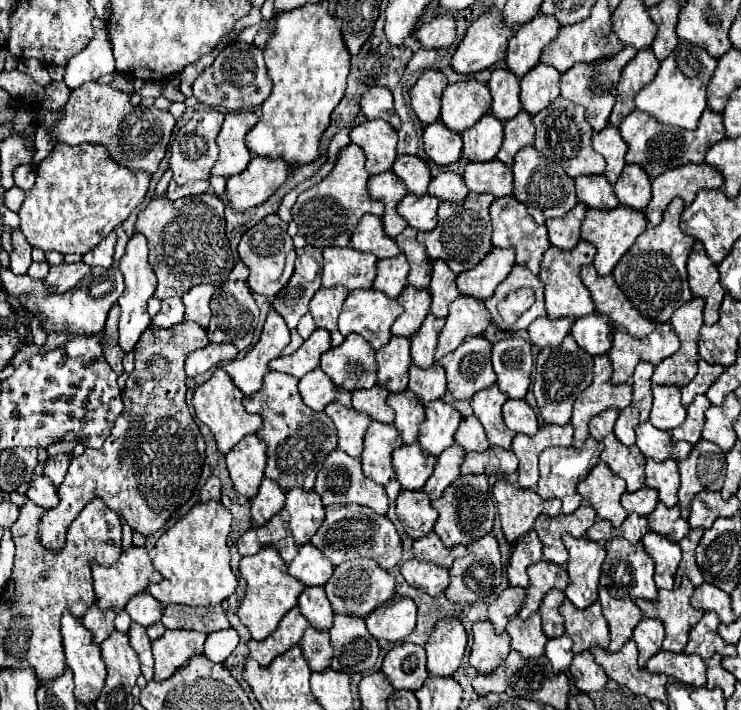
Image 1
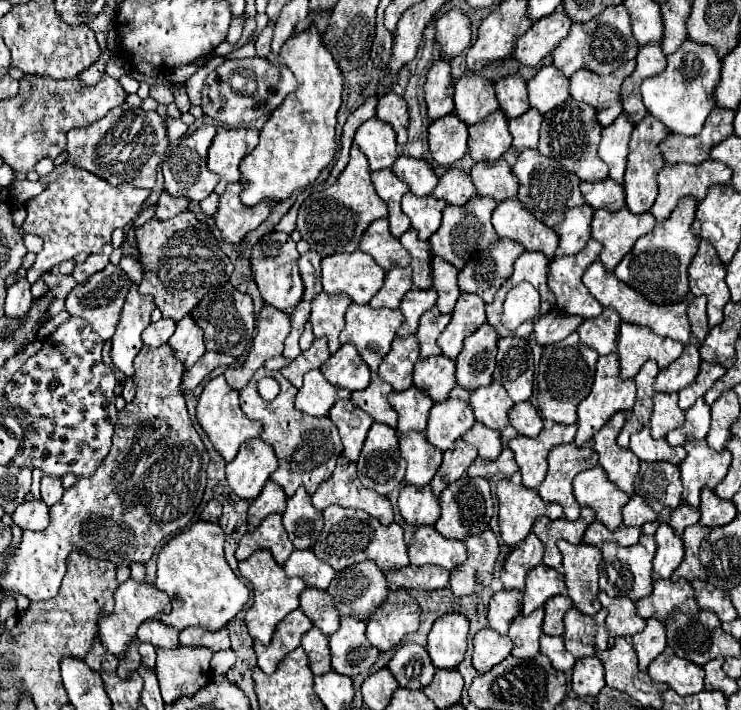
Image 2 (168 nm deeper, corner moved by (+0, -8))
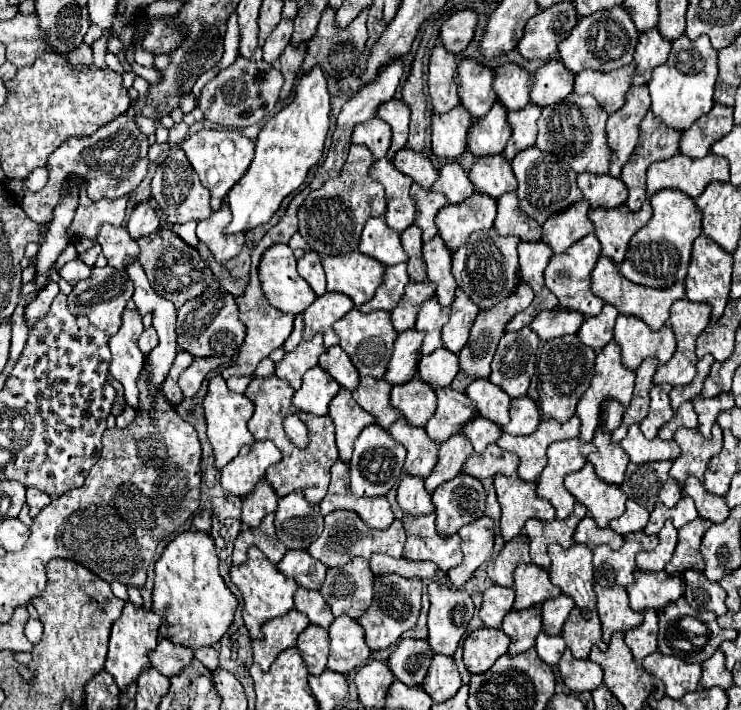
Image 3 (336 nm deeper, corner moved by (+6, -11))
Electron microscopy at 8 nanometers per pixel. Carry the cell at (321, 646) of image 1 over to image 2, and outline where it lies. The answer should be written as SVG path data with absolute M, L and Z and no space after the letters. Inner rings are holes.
M312 628L302 638L302 648L308 654L310 670L314 674L326 674L330 672L330 648L328 648L328 636L324 636L318 628Z

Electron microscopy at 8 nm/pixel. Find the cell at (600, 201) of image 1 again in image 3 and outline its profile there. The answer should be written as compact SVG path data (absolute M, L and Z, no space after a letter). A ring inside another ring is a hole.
M582 173L582 175L578 175L578 187L582 189L582 193L592 209L620 207L628 197L626 185L620 179L612 179L610 175Z

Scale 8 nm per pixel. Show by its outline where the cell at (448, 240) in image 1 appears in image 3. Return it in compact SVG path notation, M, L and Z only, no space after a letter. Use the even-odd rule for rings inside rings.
M472 193L458 205L446 205L436 215L438 235L450 253L466 243L472 231L488 231L496 217L496 199L484 193Z

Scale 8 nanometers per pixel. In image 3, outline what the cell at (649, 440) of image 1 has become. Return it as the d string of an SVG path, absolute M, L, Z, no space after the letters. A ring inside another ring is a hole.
M634 425L628 429L628 437L620 443L622 449L628 453L630 461L634 463L648 463L648 461L672 461L680 455L676 441L662 441L660 437L648 441L640 427Z

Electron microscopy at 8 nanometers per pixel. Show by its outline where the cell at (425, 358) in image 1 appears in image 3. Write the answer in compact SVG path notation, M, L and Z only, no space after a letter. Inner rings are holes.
M432 297L428 303L420 307L418 319L416 319L416 331L424 331L424 343L422 343L422 355L430 355L434 349L442 347L440 329L448 321L450 309L440 307L438 299Z

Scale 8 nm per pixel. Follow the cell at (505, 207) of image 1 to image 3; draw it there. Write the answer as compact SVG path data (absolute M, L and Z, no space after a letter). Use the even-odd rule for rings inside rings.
M506 193L500 199L496 199L496 203L498 215L494 219L494 229L500 235L514 235L522 241L540 241L542 227L520 211L516 193Z

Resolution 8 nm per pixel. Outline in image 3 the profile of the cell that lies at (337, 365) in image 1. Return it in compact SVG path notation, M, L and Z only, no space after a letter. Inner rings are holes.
M340 345L330 347L330 349L320 357L318 365L320 365L330 377L334 377L344 389L354 391L354 389L358 387L360 375L358 375L358 371L356 371L356 367L352 365L350 357L346 355L346 351L344 351Z

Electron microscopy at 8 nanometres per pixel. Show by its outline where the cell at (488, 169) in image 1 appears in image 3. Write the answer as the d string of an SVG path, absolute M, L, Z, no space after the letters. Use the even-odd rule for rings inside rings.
M504 155L478 157L468 171L468 179L472 181L476 191L484 191L494 199L498 199L508 191L516 191L516 177ZM478 187L488 187L488 189L478 189Z

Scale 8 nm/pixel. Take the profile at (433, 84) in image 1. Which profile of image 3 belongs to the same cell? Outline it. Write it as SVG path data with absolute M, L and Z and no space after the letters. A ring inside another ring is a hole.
M434 47L430 55L428 71L428 95L432 111L436 115L448 113L458 105L458 73L456 73L456 55L450 55L444 47ZM454 73L454 83L452 83Z

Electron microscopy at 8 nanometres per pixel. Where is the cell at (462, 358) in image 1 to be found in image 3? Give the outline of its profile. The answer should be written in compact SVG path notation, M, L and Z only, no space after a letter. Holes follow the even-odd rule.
M520 285L516 293L512 293L508 299L504 299L502 303L498 303L496 307L492 309L486 309L486 311L480 311L480 315L476 317L474 325L472 325L472 331L470 331L470 339L468 343L464 345L464 349L458 353L458 365L460 365L460 371L470 377L470 379L486 379L490 375L490 363L492 363L492 355L496 351L496 345L498 345L498 339L502 337L504 333L504 325L506 321L522 311L524 307L528 307L532 303L534 295L532 295L532 289L526 287L526 285Z

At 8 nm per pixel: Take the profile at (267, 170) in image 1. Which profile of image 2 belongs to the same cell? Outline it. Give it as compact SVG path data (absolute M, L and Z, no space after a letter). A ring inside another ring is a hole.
M230 184L222 194L222 202L218 204L218 210L214 214L216 226L220 228L222 238L228 244L238 244L250 230L256 230L270 214L270 204L260 204L260 208L248 212L248 208L240 204L240 188L244 188L244 184Z

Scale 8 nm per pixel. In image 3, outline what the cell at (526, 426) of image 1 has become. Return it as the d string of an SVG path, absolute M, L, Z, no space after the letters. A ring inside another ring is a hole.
M530 397L514 399L510 403L510 423L504 427L512 435L530 435L540 423L540 411Z

